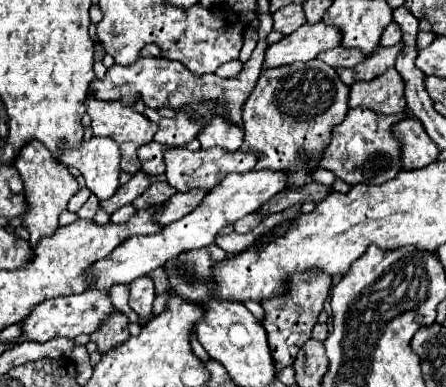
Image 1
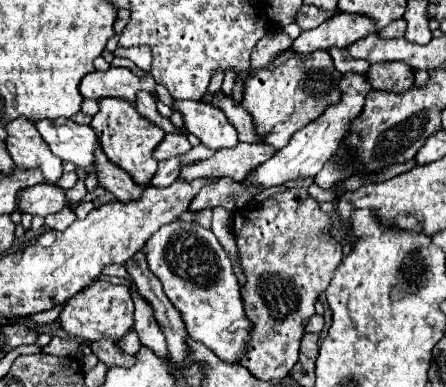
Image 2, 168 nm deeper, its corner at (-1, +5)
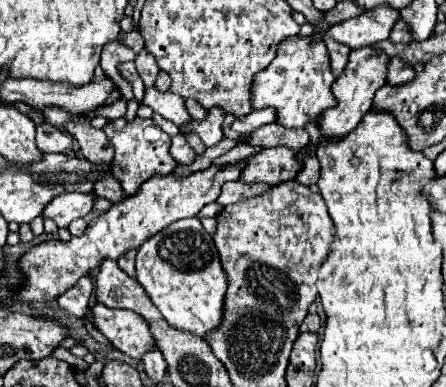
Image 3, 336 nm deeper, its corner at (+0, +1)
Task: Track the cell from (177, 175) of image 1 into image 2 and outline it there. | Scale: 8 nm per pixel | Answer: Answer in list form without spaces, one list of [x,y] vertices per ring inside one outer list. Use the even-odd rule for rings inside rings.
[[[240,142],[236,148],[220,148],[210,160],[198,160],[198,164],[186,164],[180,168],[180,180],[196,178],[222,178],[228,176],[236,182],[258,164],[274,156],[274,148],[260,142]]]

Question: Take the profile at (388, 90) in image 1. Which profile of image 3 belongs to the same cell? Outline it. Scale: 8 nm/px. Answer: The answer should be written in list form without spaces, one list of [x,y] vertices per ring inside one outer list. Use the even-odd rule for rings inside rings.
[[[397,56],[391,58],[391,62],[389,62],[389,74],[387,74],[387,84],[401,86],[401,84],[407,84],[413,78],[415,78],[413,66],[405,64],[403,60],[397,60]]]

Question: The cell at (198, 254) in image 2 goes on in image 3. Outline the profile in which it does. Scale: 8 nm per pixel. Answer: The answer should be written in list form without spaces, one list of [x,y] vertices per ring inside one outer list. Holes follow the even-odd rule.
[[[199,218],[177,220],[153,234],[151,240],[145,240],[135,256],[135,272],[137,282],[173,328],[205,336],[221,324],[227,276],[213,238],[203,230]]]

